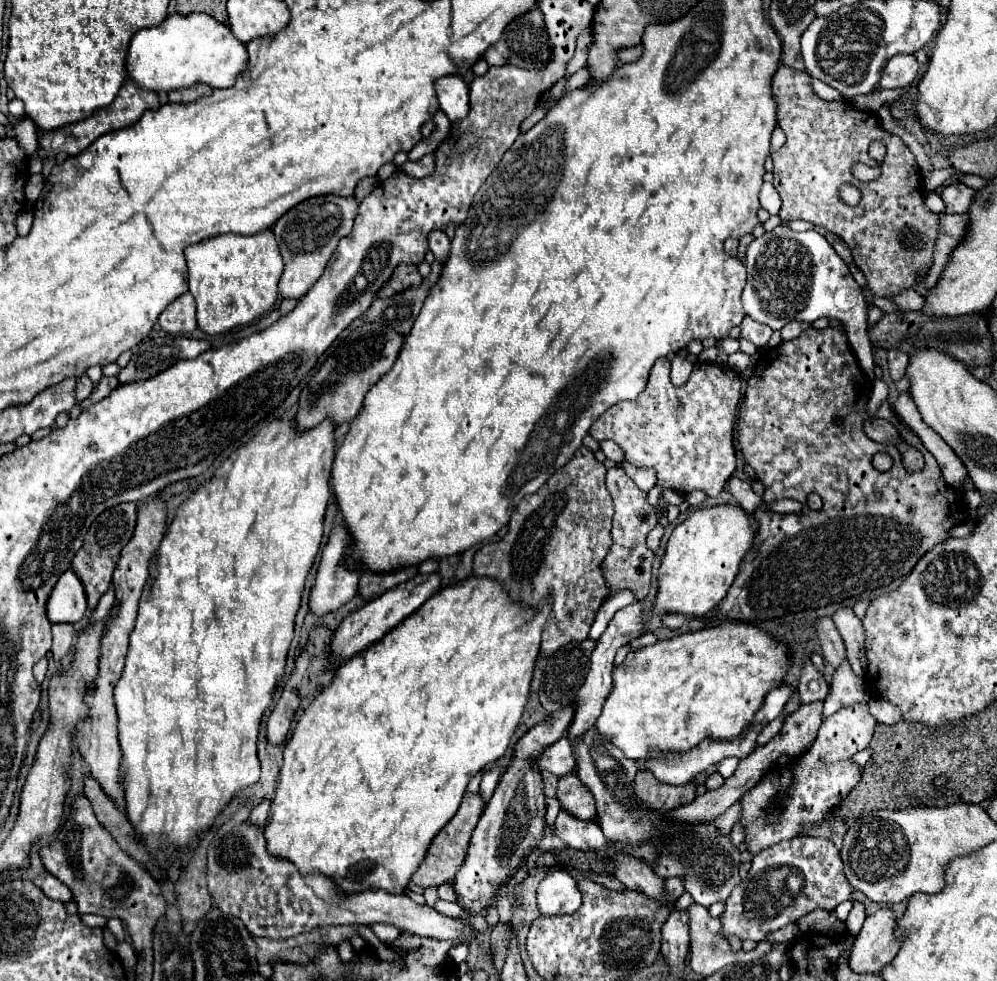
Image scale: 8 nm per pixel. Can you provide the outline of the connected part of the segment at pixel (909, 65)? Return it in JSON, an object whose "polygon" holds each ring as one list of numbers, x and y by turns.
{"polygon":[[894,55,882,73,882,79,878,83,878,89,898,89,898,87,906,87,916,79,916,73,920,69,920,63,914,55]]}

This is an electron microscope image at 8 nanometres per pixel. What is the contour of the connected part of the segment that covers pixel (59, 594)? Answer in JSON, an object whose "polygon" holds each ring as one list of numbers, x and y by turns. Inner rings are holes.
{"polygon":[[72,569,60,575,58,583,52,589,52,595,46,601,46,615,52,623,78,623,86,613,86,595,84,585]]}

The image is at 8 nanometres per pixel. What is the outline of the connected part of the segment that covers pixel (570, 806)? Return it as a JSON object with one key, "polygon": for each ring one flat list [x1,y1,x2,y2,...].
{"polygon":[[568,773,560,777,556,795,564,811,574,815,576,819,592,819,596,815,596,803,592,793,582,785,578,775]]}

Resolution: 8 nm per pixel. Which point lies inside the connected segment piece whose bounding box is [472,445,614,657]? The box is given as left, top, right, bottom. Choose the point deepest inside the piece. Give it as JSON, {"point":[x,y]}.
{"point":[557,537]}

